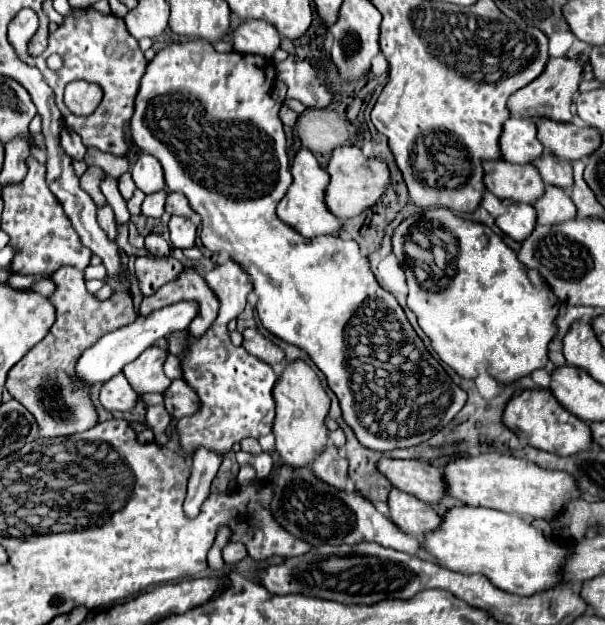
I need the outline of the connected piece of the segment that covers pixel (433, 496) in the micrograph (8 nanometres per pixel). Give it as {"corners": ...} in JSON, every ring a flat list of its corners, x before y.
{"corners":[[381,459,379,471,405,493,419,497,425,503,439,503,445,497,443,471,425,461,415,459]]}

